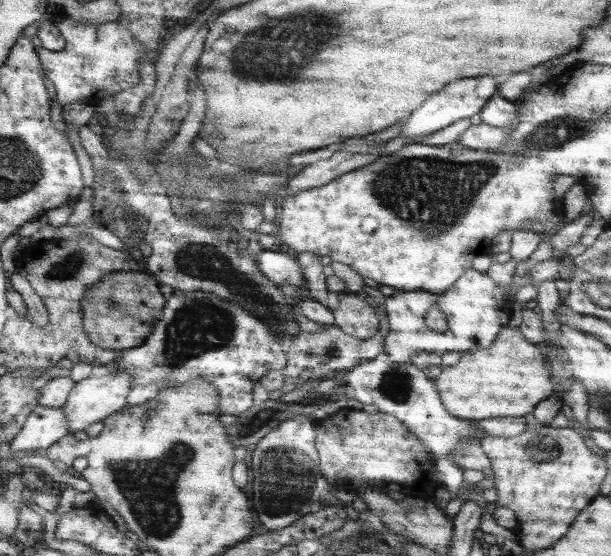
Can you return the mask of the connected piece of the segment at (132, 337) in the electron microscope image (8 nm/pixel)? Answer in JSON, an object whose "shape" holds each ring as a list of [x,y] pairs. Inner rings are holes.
{"shape":[[[131,266],[125,271],[110,274],[93,285],[84,296],[84,328],[100,350],[125,351],[142,346],[163,317],[167,300],[160,292],[161,284],[152,274],[142,274],[140,269],[136,270]]]}

